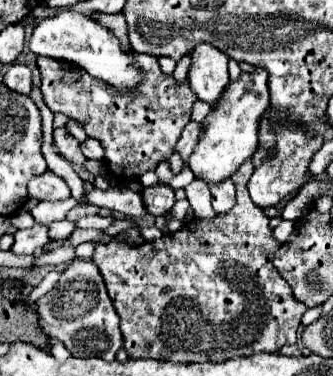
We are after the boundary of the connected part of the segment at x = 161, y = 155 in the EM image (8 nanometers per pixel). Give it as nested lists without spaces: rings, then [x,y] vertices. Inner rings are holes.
[[[134,54],[134,60],[142,64],[142,72],[146,72],[146,84],[142,84],[134,96],[118,96],[100,80],[86,76],[82,68],[58,64],[58,60],[46,60],[46,56],[38,56],[46,106],[52,112],[62,112],[80,122],[86,134],[104,146],[108,172],[118,180],[140,178],[146,170],[156,170],[160,162],[168,160],[184,126],[190,122],[190,110],[196,102],[190,86],[178,86],[172,76],[160,70],[160,64],[154,56]]]

